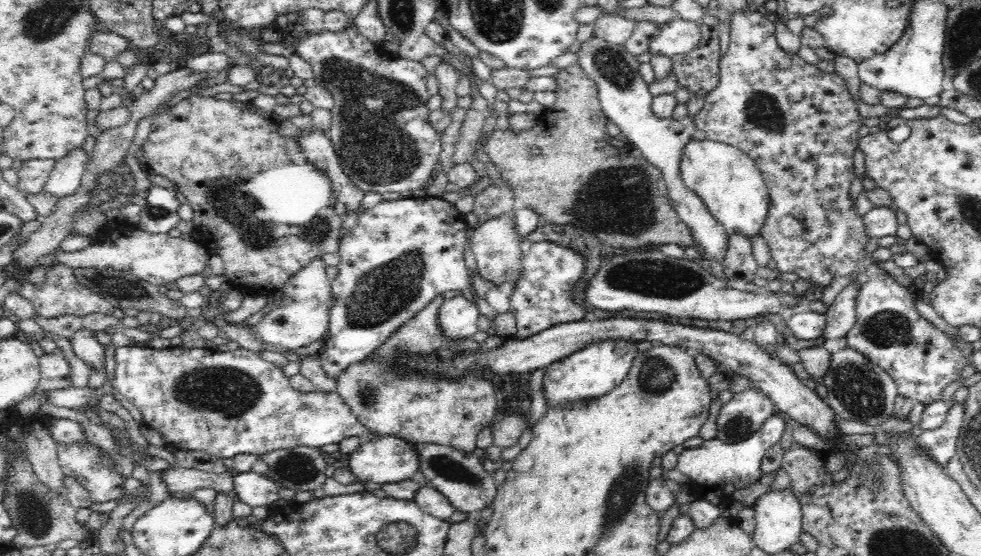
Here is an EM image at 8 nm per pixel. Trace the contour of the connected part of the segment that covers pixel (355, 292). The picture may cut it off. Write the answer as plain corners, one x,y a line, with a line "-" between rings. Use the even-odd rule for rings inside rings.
406,194
398,200
382,200
374,207
366,209
366,212
359,216
358,224
343,235
339,243
340,261
336,266
336,268
338,268
338,274
331,280
333,303
331,303
329,307
329,327
327,330
330,336
324,344
324,351
317,354
321,360
322,369
326,371
326,375
336,379
350,364
365,360
368,354
372,354
378,346
382,346
387,338
390,338
400,326
406,324
406,322
408,322
410,318
416,316
420,310
426,308
426,306
428,306
434,298
442,294
442,292
446,293
448,290
464,290
469,284
468,268
464,263
464,246
468,243
469,235
470,229
465,222
465,215
459,212
454,204
442,199
442,197
413,197

